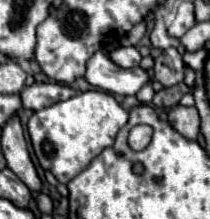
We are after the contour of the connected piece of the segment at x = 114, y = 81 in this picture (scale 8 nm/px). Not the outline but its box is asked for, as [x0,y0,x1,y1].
[83,51,149,95]

